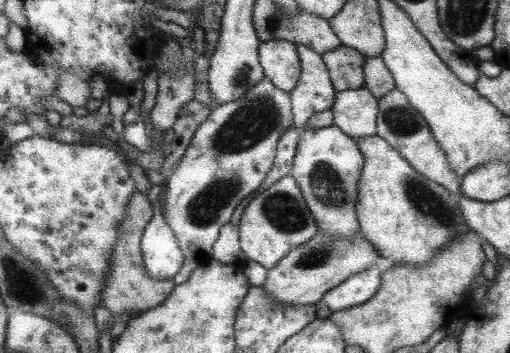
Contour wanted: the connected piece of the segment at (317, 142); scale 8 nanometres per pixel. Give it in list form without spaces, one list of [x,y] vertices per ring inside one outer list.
[[[335,124],[329,127],[306,129],[300,134],[290,175],[294,176],[301,185],[306,203],[318,222],[318,233],[352,238],[361,231],[357,205],[359,183],[361,183],[362,171],[366,165],[365,154],[357,140]]]

